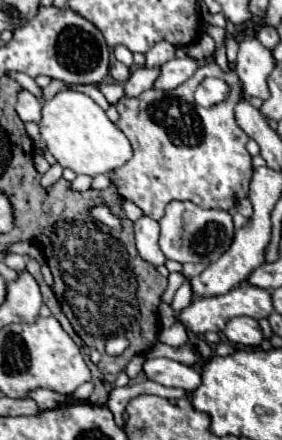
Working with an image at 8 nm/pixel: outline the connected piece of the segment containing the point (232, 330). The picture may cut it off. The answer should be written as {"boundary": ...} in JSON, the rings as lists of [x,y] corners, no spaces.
{"boundary":[[[239,316],[227,322],[225,326],[225,336],[235,342],[235,344],[243,344],[243,346],[259,346],[263,340],[263,332],[261,326],[255,318],[247,318],[247,316]]]}

